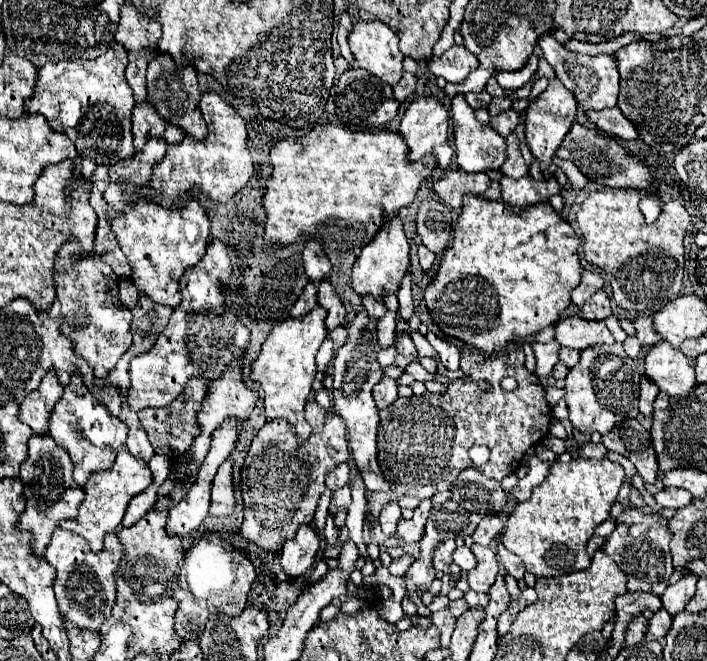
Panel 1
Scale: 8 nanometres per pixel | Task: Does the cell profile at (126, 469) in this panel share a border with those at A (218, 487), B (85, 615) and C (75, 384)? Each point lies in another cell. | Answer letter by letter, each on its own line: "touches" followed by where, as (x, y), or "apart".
A: apart
B: touches (85, 538)
C: touches (104, 469)

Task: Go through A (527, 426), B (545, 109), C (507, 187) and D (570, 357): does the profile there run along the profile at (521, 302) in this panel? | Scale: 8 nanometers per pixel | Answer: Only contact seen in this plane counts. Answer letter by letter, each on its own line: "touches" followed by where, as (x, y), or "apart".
A: touches (480, 351)
B: apart
C: touches (520, 208)
D: apart

